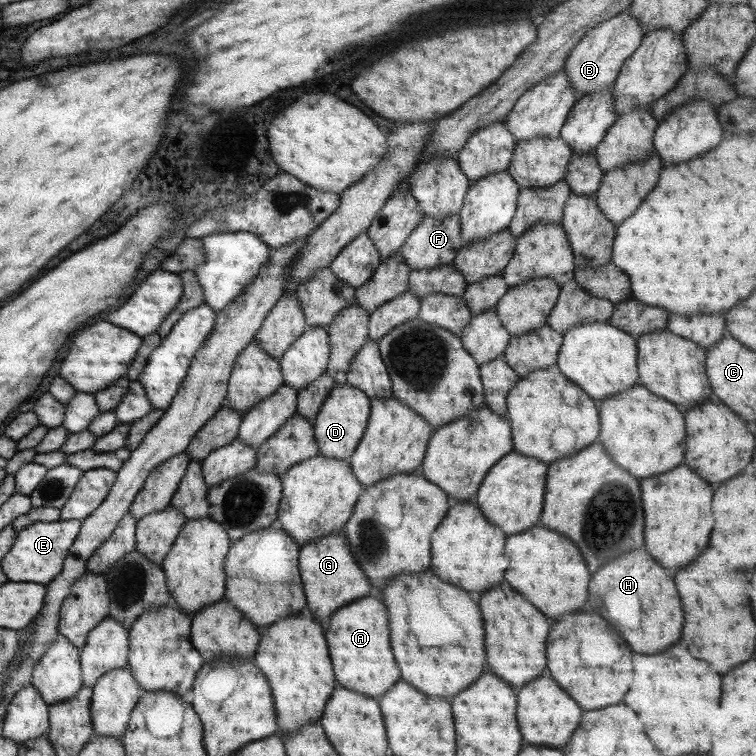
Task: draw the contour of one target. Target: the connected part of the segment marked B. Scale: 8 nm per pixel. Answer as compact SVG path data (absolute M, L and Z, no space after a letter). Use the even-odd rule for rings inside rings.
M629 7L610 19L598 22L583 35L567 56L561 70L565 72L569 85L573 87L576 100L612 87L623 62L640 46L642 39L641 27L629 12Z

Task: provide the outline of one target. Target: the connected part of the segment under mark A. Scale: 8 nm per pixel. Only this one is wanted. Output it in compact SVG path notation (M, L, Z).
M359 598L337 609L324 629L332 671L339 686L379 698L400 680L400 670L389 646L385 606L375 598Z

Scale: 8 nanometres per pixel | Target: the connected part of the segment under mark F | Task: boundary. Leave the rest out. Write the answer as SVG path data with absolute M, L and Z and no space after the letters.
M458 213L441 218L422 215L398 252L410 270L441 268L441 265L452 264L455 253L462 247L463 240L460 234Z

